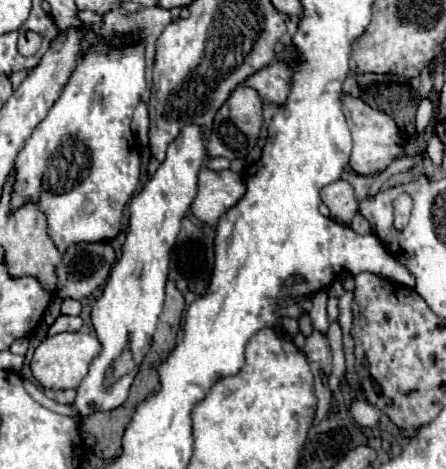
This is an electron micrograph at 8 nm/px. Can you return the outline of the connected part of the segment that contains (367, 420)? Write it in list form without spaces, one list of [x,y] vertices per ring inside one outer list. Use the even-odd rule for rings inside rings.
[[[354,400],[350,412],[352,412],[354,420],[364,428],[372,428],[380,422],[380,410],[376,406],[368,404],[366,400]]]

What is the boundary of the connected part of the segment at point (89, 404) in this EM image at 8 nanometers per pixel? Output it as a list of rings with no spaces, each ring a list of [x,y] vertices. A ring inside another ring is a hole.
[[[188,124],[180,130],[176,140],[168,146],[166,160],[150,176],[144,188],[130,200],[128,234],[122,246],[122,256],[114,264],[106,288],[92,308],[92,324],[102,350],[90,364],[88,376],[82,380],[76,396],[80,418],[98,410],[114,410],[128,398],[128,388],[138,372],[144,354],[150,348],[156,320],[162,312],[164,286],[168,278],[170,250],[180,232],[180,222],[198,192],[198,170],[206,158],[204,136],[198,124]],[[124,352],[132,354],[134,368],[118,368]]]

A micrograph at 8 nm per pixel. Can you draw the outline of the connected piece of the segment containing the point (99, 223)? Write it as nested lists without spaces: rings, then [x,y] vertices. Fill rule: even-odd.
[[[100,38],[98,44],[90,46],[72,72],[60,98],[48,110],[46,118],[34,128],[16,158],[12,208],[20,208],[24,200],[36,200],[48,218],[48,232],[60,252],[64,252],[68,244],[76,242],[110,242],[120,232],[122,210],[136,192],[140,180],[140,156],[130,122],[132,112],[146,90],[144,48],[146,40],[132,40],[114,46],[108,44],[106,38]]]

